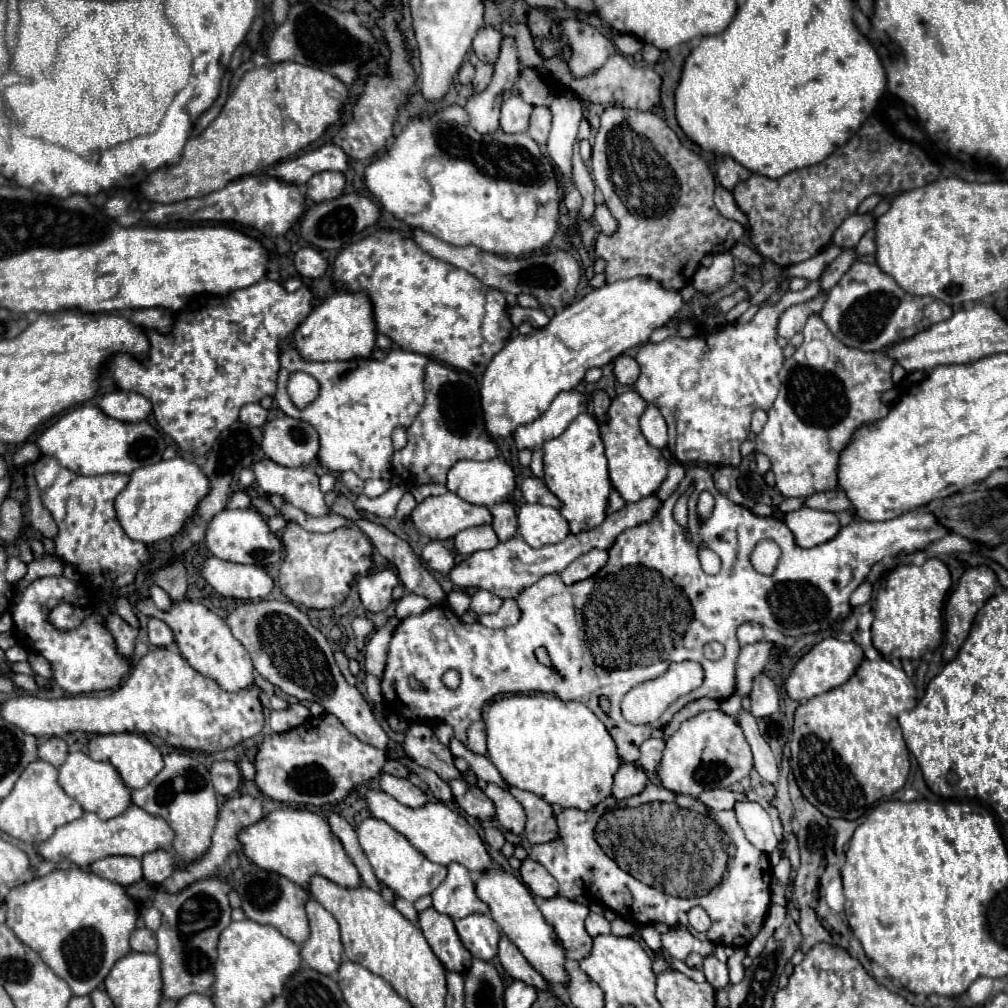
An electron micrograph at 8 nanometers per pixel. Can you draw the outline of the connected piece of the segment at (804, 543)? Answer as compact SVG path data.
M801 507L799 511L785 515L787 527L793 531L799 547L815 547L833 539L841 525L835 513Z

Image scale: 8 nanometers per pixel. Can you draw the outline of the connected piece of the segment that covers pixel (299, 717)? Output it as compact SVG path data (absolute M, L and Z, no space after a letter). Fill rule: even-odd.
M293 703L293 705L289 705L289 709L271 711L269 725L271 725L273 731L283 733L283 731L289 731L293 727L303 725L305 719L309 719L309 709L305 705L301 705L301 703Z

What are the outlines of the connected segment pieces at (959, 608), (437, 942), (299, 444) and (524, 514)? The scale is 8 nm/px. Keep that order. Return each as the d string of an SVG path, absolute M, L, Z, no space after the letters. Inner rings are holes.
M975 567L975 569L967 569L963 573L963 577L959 579L957 589L951 593L951 597L947 601L947 607L945 607L945 623L947 623L947 645L945 645L945 651L943 651L943 661L945 663L951 661L959 653L961 645L965 643L965 639L969 635L969 629L971 629L971 623L973 623L977 611L995 593L997 593L997 577L989 567Z
M429 907L423 913L419 913L419 927L433 953L445 965L445 969L457 973L465 973L469 969L471 953L461 945L451 917L445 917L437 913L433 907Z
M279 417L263 427L261 448L271 461L283 467L303 467L317 459L319 435L305 421Z
M523 503L519 513L519 533L531 547L543 547L563 541L569 535L569 523L555 507Z

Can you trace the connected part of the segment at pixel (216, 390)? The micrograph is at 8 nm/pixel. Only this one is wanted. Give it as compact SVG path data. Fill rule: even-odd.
M271 279L237 289L227 297L207 297L201 307L193 305L193 311L177 313L173 331L169 335L147 331L151 343L149 359L139 361L131 355L115 355L105 365L103 373L113 377L123 391L135 391L143 397L149 397L159 427L171 435L183 451L205 455L221 431L239 419L239 409L245 403L257 403L265 395L275 395L281 351L279 345L307 319L309 303L315 307L319 301L305 285L295 293L287 293L281 283Z

